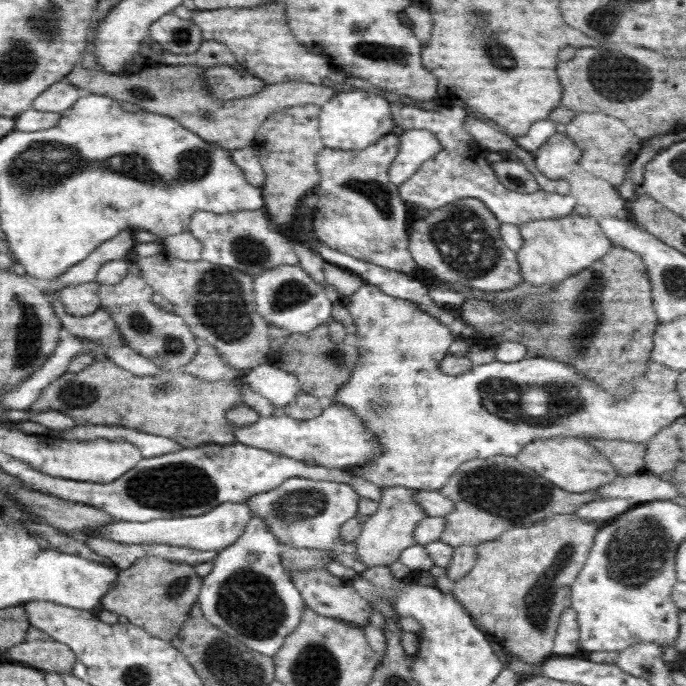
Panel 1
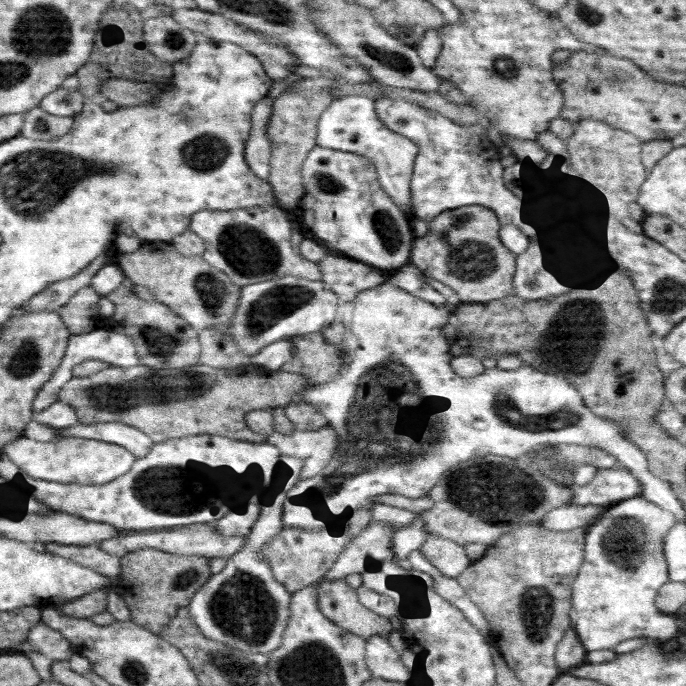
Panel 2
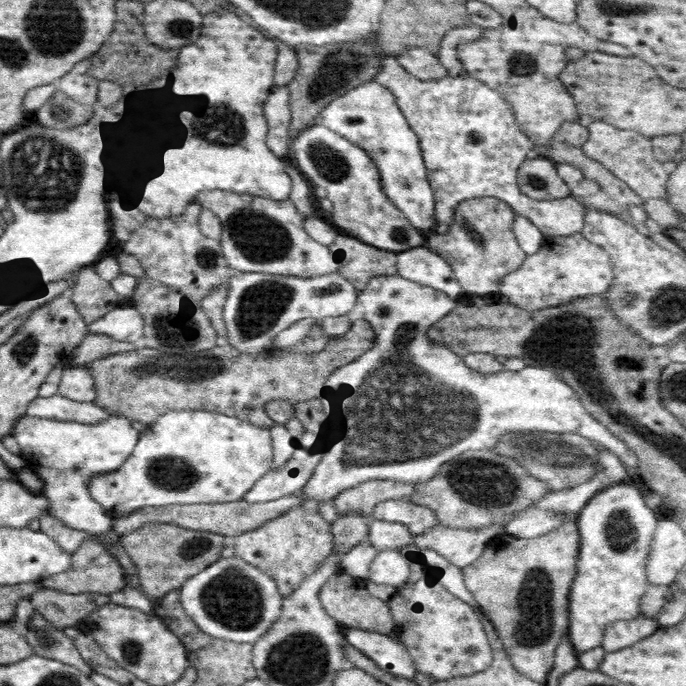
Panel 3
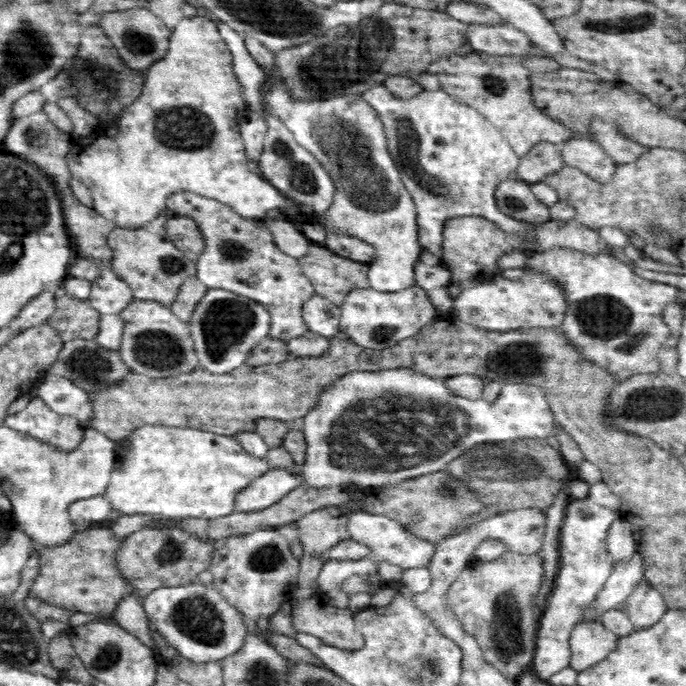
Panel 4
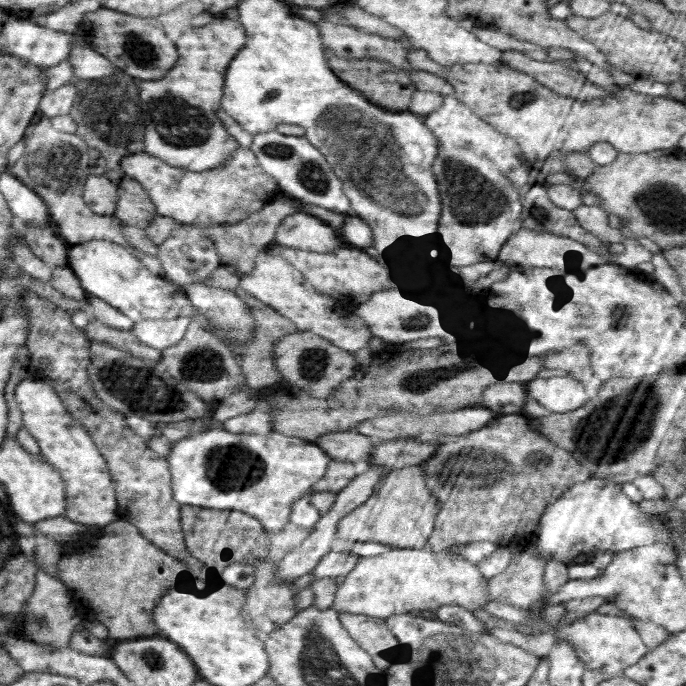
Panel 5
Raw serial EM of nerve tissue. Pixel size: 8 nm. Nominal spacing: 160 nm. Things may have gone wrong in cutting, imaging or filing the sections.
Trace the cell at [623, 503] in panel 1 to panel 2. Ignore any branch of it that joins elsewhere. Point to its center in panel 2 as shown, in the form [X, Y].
[567, 518]

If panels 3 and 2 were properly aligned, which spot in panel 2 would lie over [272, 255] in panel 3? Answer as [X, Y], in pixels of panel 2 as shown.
[263, 271]

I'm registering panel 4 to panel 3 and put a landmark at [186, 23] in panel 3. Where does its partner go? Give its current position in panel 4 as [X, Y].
[162, 36]

